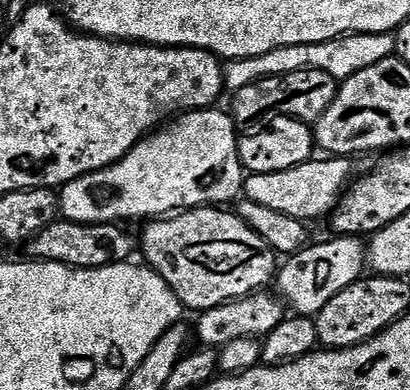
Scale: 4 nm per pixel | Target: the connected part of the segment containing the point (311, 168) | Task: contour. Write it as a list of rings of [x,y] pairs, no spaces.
[[[344,157],[321,160],[325,161],[314,159],[287,171],[249,173],[243,186],[244,196],[260,203],[262,207],[272,207],[283,215],[291,215],[306,223],[313,223],[316,217],[328,218],[337,208],[337,202],[350,188],[354,162]]]

